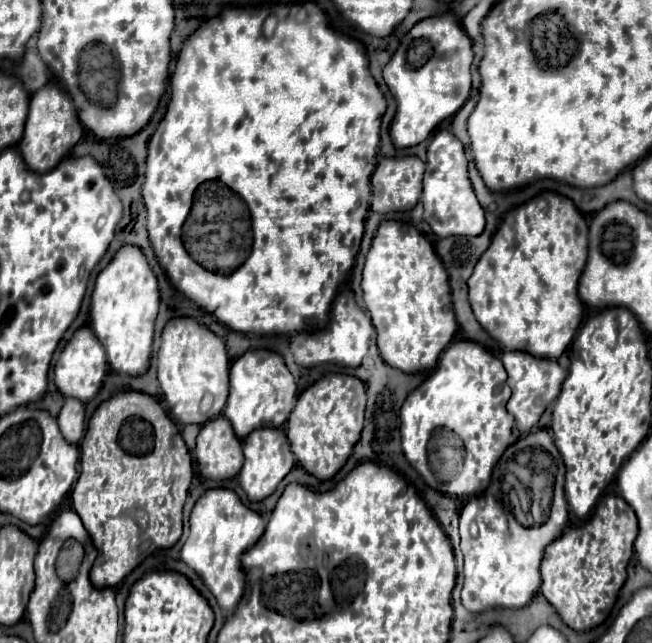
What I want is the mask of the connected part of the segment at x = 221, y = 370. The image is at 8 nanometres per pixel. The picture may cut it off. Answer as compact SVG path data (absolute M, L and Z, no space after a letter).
M171 319L163 329L163 343L157 357L157 379L163 401L173 419L183 425L203 425L215 419L225 407L229 393L229 355L221 337L199 325L195 319Z

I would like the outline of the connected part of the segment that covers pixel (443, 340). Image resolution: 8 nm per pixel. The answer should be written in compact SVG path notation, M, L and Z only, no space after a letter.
M383 221L367 253L363 269L365 311L377 333L381 359L403 373L437 367L437 359L451 343L457 323L451 309L447 271L431 243L409 223Z

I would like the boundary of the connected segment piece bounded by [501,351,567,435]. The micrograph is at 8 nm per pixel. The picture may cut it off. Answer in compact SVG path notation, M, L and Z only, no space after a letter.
M505 351L501 355L501 361L509 373L509 387L511 387L511 399L507 403L507 411L515 417L517 429L527 435L537 421L541 419L543 411L547 409L549 403L553 403L561 391L561 385L567 377L567 371L561 369L557 361L551 359L533 359L531 355L521 355L519 351Z

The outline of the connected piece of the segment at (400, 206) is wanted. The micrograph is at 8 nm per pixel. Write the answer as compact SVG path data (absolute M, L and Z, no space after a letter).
M379 157L379 165L371 177L371 211L381 215L411 211L423 191L423 171L425 165L419 157Z

